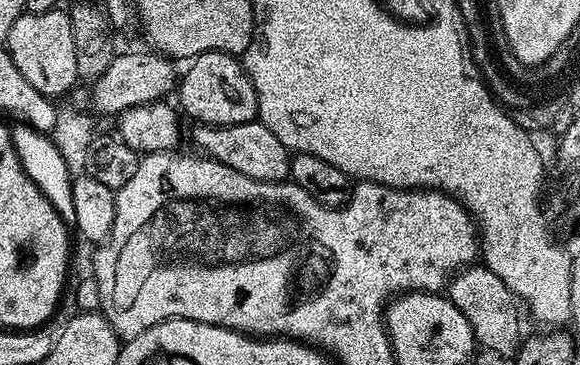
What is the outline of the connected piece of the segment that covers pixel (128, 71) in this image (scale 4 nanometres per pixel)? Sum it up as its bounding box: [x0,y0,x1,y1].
[90,50,180,116]

